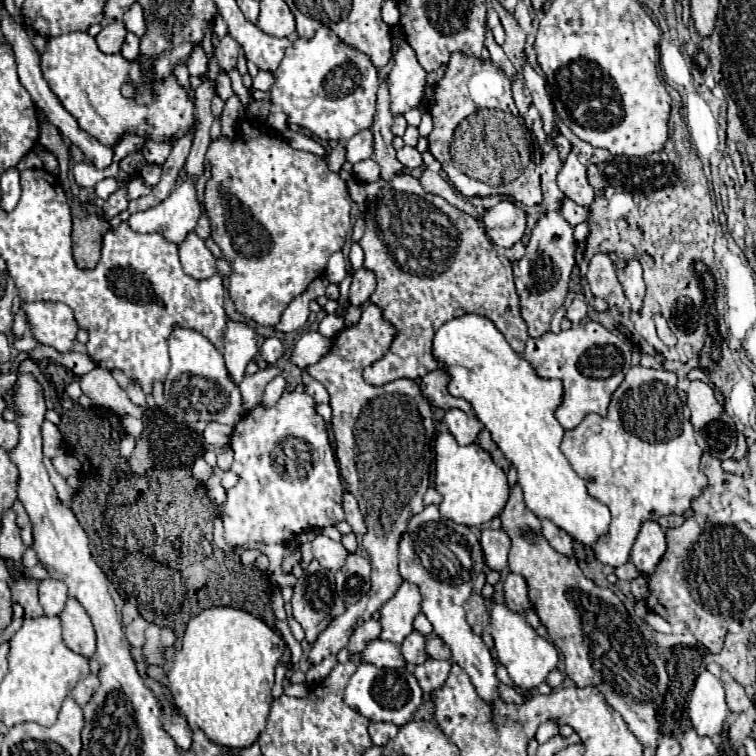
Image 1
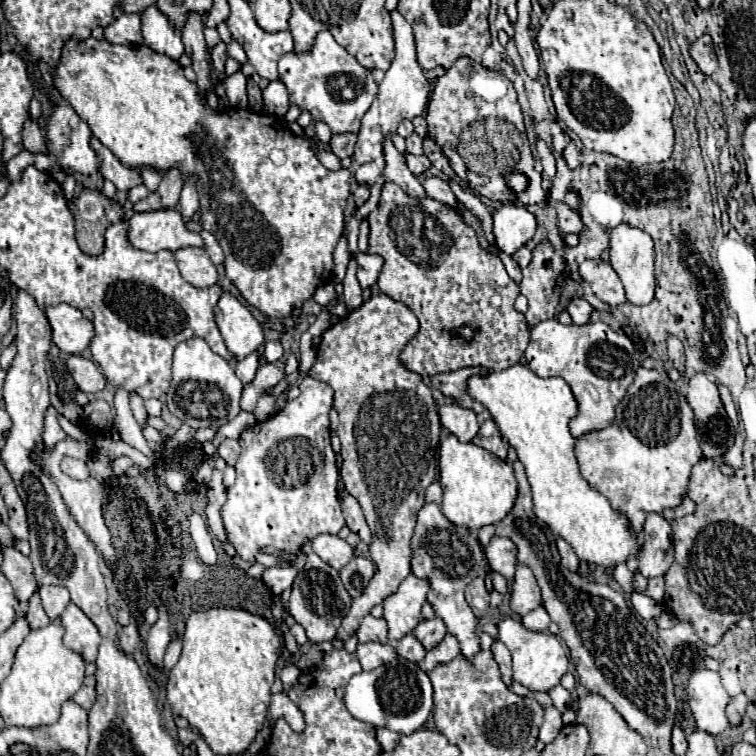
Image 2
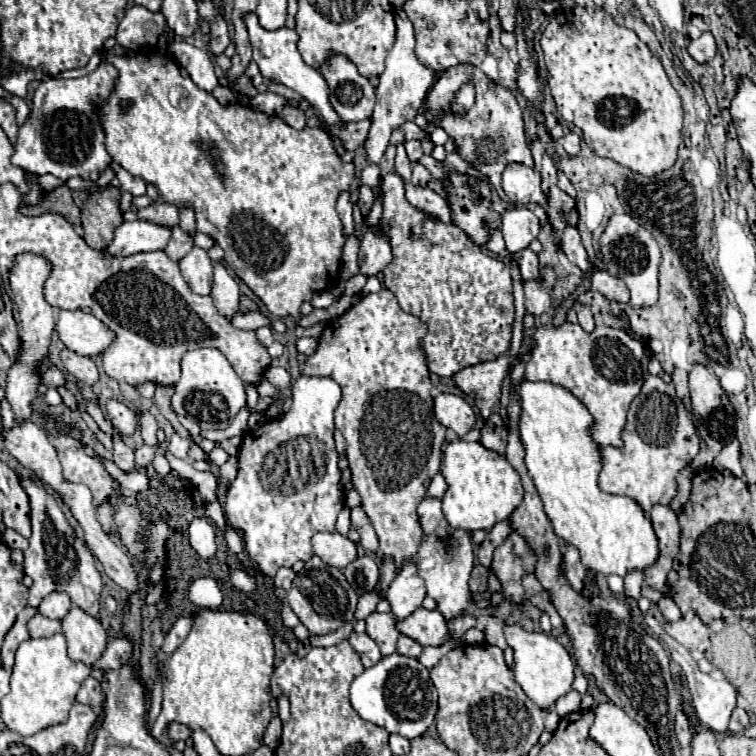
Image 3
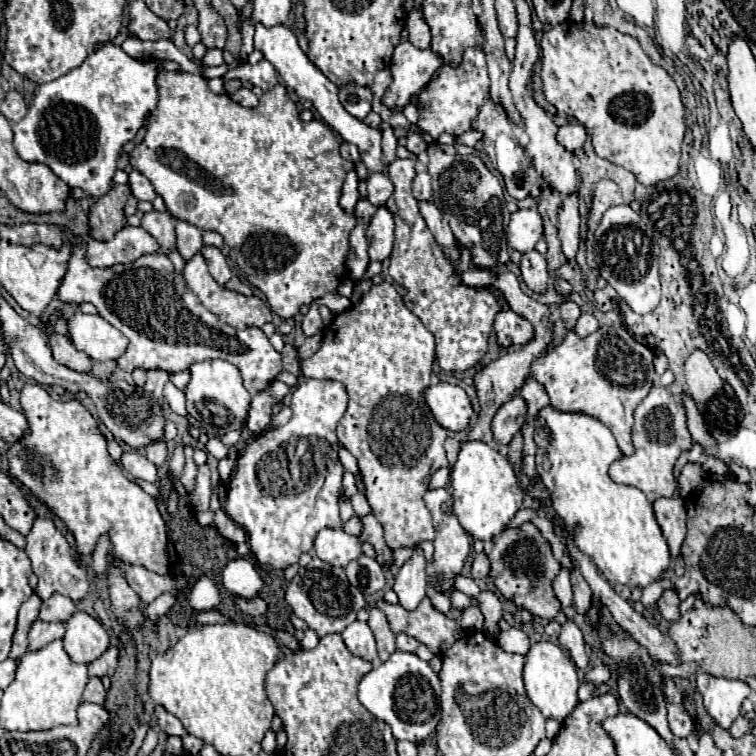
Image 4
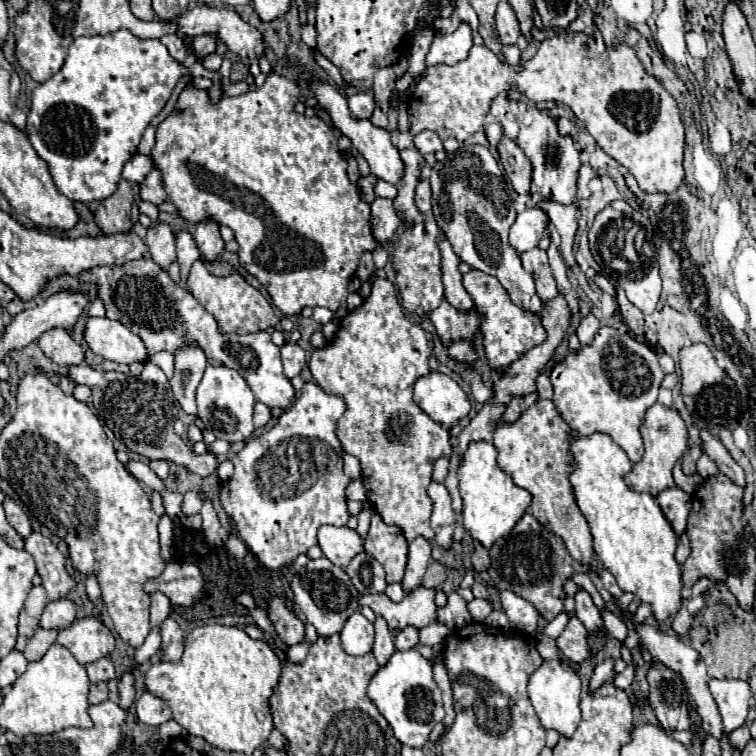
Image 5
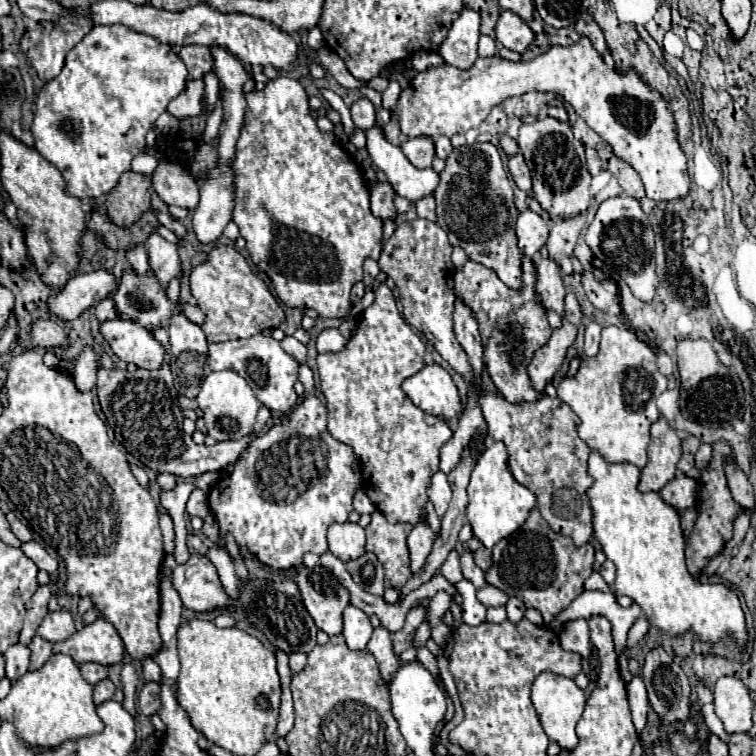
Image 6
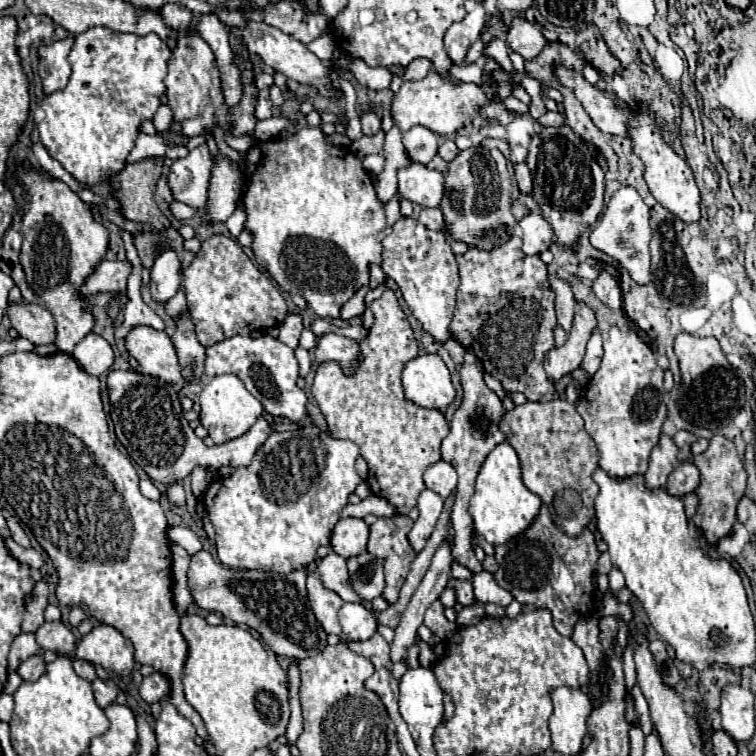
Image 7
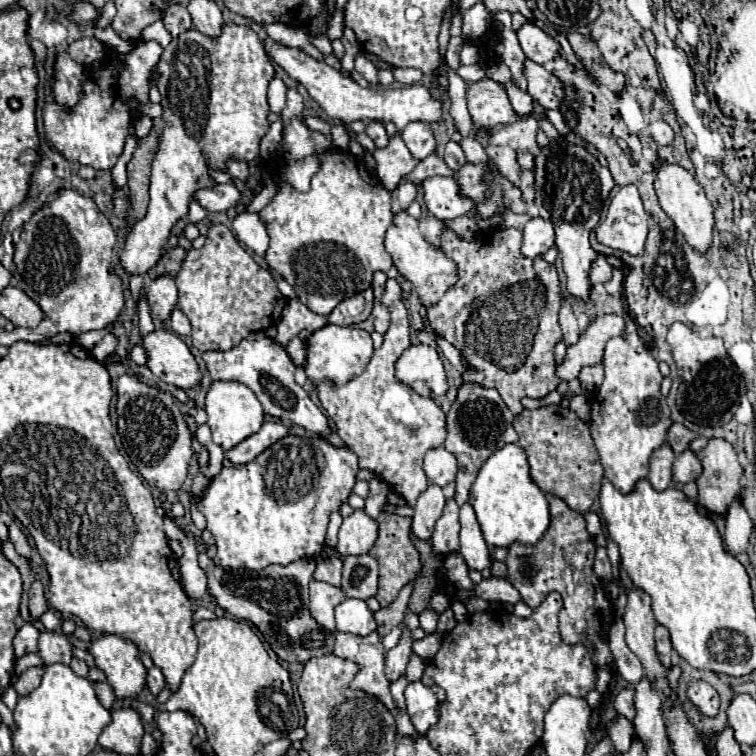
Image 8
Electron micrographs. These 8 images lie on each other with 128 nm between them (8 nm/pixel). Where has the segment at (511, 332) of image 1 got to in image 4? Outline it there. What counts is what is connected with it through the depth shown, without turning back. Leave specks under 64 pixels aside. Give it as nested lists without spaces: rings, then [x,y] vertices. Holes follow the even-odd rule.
[[[396,158],[388,166],[394,194],[392,200],[388,198],[386,206],[394,214],[396,222],[396,240],[390,256],[390,276],[408,290],[404,298],[406,308],[412,310],[434,334],[436,360],[440,368],[444,372],[464,372],[476,366],[486,354],[488,336],[492,334],[492,324],[500,306],[492,294],[492,286],[480,290],[462,284],[462,270],[472,268],[470,254],[466,254],[466,250],[462,250],[456,266],[442,254],[442,250],[438,250],[438,244],[434,242],[434,236],[426,228],[426,222],[418,210],[418,200],[412,196],[412,188],[408,186],[408,172],[416,172],[416,160],[412,158]]]

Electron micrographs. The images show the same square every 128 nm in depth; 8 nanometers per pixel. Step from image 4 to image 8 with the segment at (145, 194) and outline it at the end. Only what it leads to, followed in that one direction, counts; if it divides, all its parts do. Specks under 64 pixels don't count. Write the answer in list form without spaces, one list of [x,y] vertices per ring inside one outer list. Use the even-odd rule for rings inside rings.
[[[218,184],[212,186],[210,190],[198,190],[196,200],[208,212],[226,212],[238,204],[240,192],[236,190],[234,184]]]

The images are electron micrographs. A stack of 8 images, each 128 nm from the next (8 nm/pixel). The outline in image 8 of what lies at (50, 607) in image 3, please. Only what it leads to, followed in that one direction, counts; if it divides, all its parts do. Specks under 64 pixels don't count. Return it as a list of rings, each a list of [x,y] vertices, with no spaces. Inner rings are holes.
[[[42,632],[38,640],[38,654],[44,666],[50,664],[68,664],[72,660],[72,646],[64,634],[56,632]]]

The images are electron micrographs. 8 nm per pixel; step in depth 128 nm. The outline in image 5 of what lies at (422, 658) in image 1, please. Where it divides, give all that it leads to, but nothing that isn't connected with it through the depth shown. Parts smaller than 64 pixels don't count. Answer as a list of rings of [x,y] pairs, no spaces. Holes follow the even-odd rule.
[[[406,626],[394,638],[396,650],[410,650],[410,648],[416,648],[416,644],[418,644],[418,630],[414,626]]]

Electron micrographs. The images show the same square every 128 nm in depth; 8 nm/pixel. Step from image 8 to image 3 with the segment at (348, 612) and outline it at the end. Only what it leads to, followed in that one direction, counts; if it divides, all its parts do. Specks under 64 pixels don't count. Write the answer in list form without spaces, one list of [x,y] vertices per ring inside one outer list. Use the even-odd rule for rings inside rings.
[[[350,632],[348,642],[350,642],[350,646],[354,648],[354,652],[362,658],[362,664],[364,664],[366,668],[374,666],[374,664],[382,658],[382,654],[380,654],[376,642],[374,642],[366,632],[362,632],[362,634],[358,634],[358,632]]]

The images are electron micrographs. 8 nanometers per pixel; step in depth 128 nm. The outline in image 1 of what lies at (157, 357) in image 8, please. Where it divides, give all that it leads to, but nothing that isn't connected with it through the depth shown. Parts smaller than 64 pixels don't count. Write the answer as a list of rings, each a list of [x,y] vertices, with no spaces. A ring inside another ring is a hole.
[[[30,302],[22,306],[28,326],[40,344],[70,352],[80,330],[74,312],[62,302]]]

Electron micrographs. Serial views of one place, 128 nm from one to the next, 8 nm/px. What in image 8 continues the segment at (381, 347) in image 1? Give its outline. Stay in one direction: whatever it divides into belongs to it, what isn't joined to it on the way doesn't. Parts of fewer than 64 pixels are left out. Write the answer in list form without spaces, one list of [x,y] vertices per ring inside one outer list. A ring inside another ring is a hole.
[[[388,278],[382,304],[390,308],[392,324],[384,334],[382,348],[374,350],[370,362],[344,386],[330,386],[322,382],[316,386],[318,398],[328,414],[336,422],[338,436],[346,446],[356,452],[358,466],[372,470],[380,480],[390,484],[394,492],[404,496],[408,506],[414,506],[416,498],[428,488],[424,474],[424,454],[434,446],[442,446],[446,440],[446,418],[442,408],[432,400],[416,394],[410,386],[398,382],[394,376],[394,364],[402,350],[410,346],[408,312],[402,304],[402,288],[394,278]]]

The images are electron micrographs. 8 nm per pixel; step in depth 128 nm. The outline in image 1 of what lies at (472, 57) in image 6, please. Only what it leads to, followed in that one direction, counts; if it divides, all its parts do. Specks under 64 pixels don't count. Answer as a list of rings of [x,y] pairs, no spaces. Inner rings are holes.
[[[404,30],[398,50],[394,54],[394,66],[386,78],[388,92],[390,92],[390,112],[394,116],[406,114],[412,108],[418,108],[424,98],[424,84],[426,72],[418,64],[414,50],[406,42]],[[362,130],[358,132],[352,140],[348,140],[346,144],[346,160],[356,164],[360,160],[366,160],[366,158],[372,158],[374,154],[374,148],[372,148],[372,142],[374,142],[374,136],[372,136],[372,130]]]

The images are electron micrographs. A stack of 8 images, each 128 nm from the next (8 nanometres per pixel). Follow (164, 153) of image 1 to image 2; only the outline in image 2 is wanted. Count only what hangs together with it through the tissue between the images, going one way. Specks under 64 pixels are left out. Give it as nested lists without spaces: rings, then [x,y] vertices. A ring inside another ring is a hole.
[[[144,168],[144,170],[142,170],[142,180],[144,180],[144,186],[146,186],[150,192],[154,192],[154,190],[158,188],[160,180],[162,180],[162,174],[156,172],[156,170]]]

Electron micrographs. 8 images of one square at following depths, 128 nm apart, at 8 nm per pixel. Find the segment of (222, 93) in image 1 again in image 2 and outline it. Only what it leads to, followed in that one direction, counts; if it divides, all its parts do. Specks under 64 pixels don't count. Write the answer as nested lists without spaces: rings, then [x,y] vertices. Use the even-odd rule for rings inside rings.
[[[220,40],[212,50],[210,50],[210,56],[212,56],[212,64],[216,68],[216,72],[220,76],[224,76],[224,62],[226,62],[226,44]]]

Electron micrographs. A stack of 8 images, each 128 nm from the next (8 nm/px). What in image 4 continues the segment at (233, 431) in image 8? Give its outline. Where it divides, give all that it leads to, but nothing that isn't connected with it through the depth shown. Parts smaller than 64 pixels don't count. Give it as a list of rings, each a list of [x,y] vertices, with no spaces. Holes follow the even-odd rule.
[[[206,360],[192,364],[190,372],[192,378],[190,378],[190,386],[186,388],[186,408],[202,424],[202,428],[208,434],[216,434],[216,436],[224,436],[232,430],[244,428],[250,408],[250,394],[242,386],[238,368],[226,360]]]

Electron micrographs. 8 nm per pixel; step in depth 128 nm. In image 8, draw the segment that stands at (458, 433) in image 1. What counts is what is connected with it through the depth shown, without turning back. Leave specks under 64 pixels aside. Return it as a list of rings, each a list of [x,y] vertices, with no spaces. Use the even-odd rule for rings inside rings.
[[[412,344],[398,358],[396,378],[432,400],[440,400],[448,390],[442,360],[438,352],[426,344]]]

